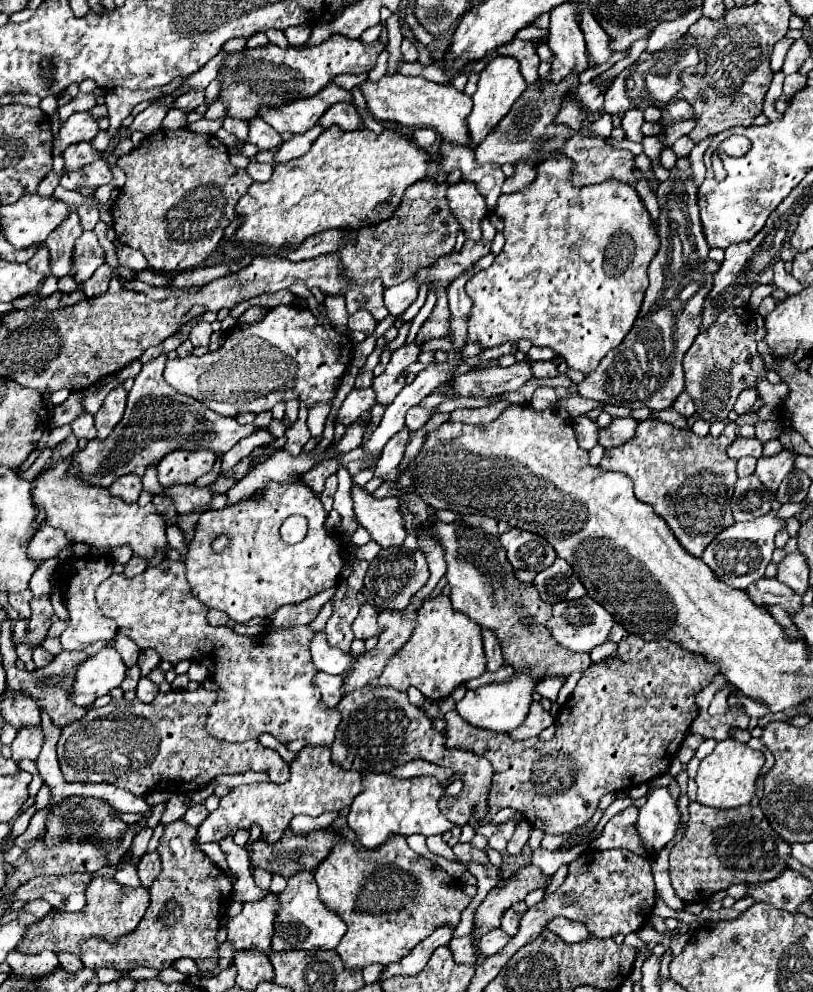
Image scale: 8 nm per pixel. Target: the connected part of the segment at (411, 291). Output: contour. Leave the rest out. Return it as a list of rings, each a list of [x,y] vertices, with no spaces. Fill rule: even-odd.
[[[410,278],[394,288],[386,288],[384,290],[384,304],[390,310],[392,316],[400,318],[404,314],[404,310],[416,300],[420,290],[420,280],[418,278]]]

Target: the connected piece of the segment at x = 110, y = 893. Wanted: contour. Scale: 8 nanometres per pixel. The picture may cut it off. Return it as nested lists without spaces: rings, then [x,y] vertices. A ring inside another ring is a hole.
[[[112,876],[94,878],[86,890],[86,896],[88,896],[88,904],[84,906],[82,912],[60,912],[56,918],[44,918],[36,926],[30,926],[16,950],[24,954],[38,954],[42,950],[80,954],[80,942],[92,936],[100,936],[108,942],[116,942],[120,936],[132,932],[140,924],[150,902],[150,894],[146,888],[122,886]]]

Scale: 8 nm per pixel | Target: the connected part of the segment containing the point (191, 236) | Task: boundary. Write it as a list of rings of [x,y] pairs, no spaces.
[[[160,128],[146,136],[130,154],[120,156],[116,166],[126,172],[126,184],[110,208],[118,240],[134,250],[140,250],[148,260],[148,270],[166,274],[198,268],[218,248],[224,228],[236,218],[236,202],[252,184],[246,170],[230,164],[228,148],[216,136],[196,134],[188,128]]]

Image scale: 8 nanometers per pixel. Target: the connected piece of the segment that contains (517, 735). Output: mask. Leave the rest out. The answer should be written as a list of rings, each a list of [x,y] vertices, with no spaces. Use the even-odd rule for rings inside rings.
[[[532,702],[526,720],[518,728],[514,728],[510,732],[510,736],[512,736],[512,740],[528,740],[528,738],[538,736],[544,728],[548,728],[552,724],[554,724],[554,718],[550,716],[550,712],[546,712],[538,702]]]

